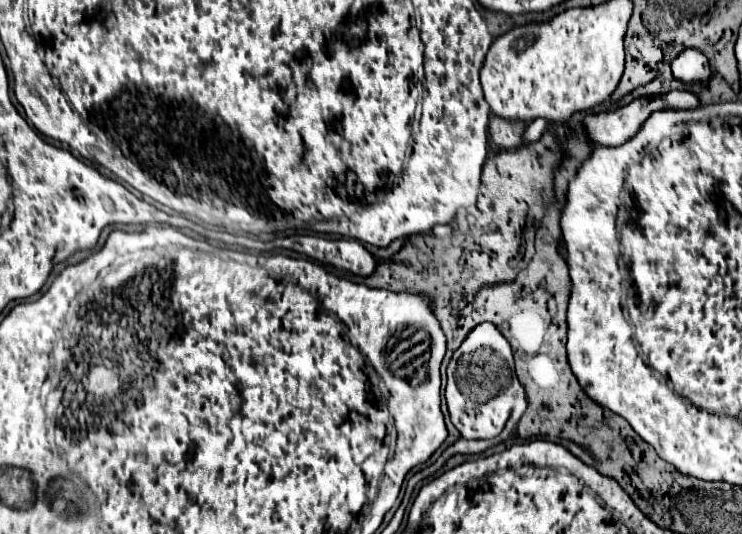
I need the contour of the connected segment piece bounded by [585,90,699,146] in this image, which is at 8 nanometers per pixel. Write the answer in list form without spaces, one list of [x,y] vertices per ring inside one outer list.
[[[673,90],[661,96],[651,96],[651,98],[637,98],[633,100],[629,106],[619,108],[615,112],[607,112],[607,114],[595,114],[595,116],[585,116],[585,128],[589,132],[589,138],[595,144],[601,146],[623,146],[629,138],[633,138],[645,124],[645,120],[657,112],[657,110],[689,110],[689,108],[697,108],[699,100],[697,96],[693,96],[691,92],[685,90]]]

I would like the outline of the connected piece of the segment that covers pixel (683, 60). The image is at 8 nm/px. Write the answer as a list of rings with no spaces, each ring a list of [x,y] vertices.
[[[685,50],[683,54],[679,54],[679,58],[671,62],[671,70],[673,70],[673,76],[685,84],[691,84],[691,82],[709,84],[709,78],[711,78],[711,66],[707,58],[699,54],[699,50]]]

